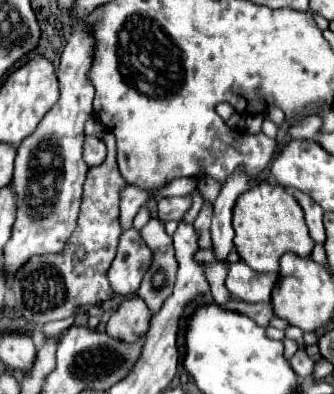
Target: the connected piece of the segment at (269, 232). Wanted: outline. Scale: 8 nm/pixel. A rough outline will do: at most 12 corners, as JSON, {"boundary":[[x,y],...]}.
{"boundary":[[259,183],[237,199],[233,243],[257,273],[315,247],[297,201]]}

